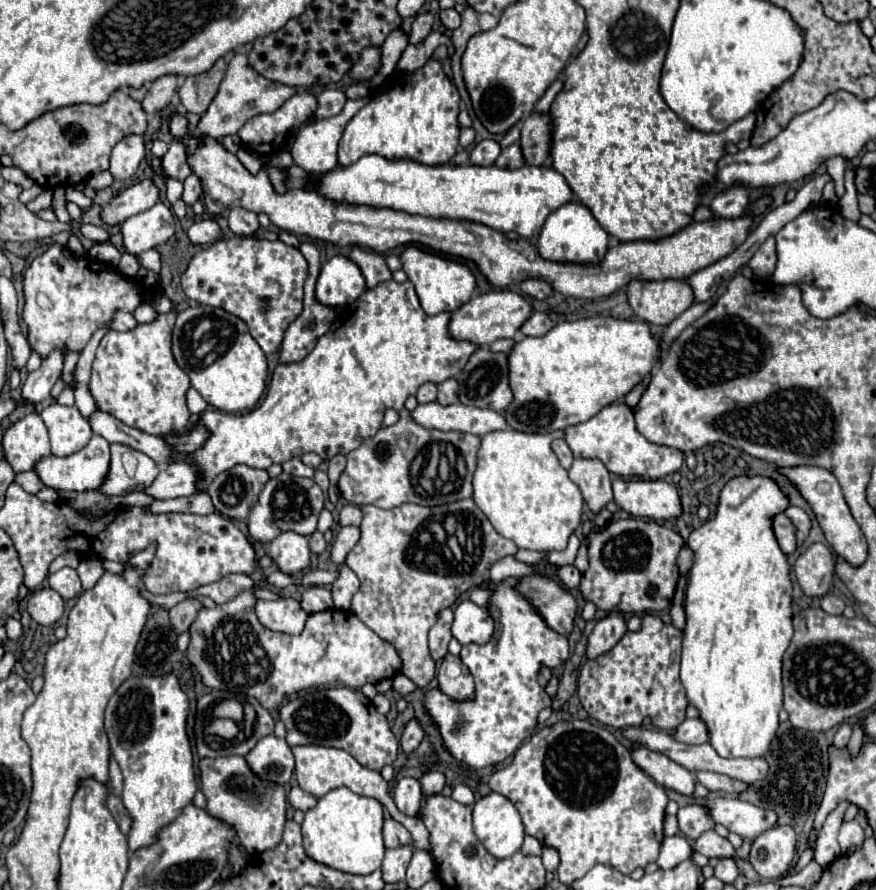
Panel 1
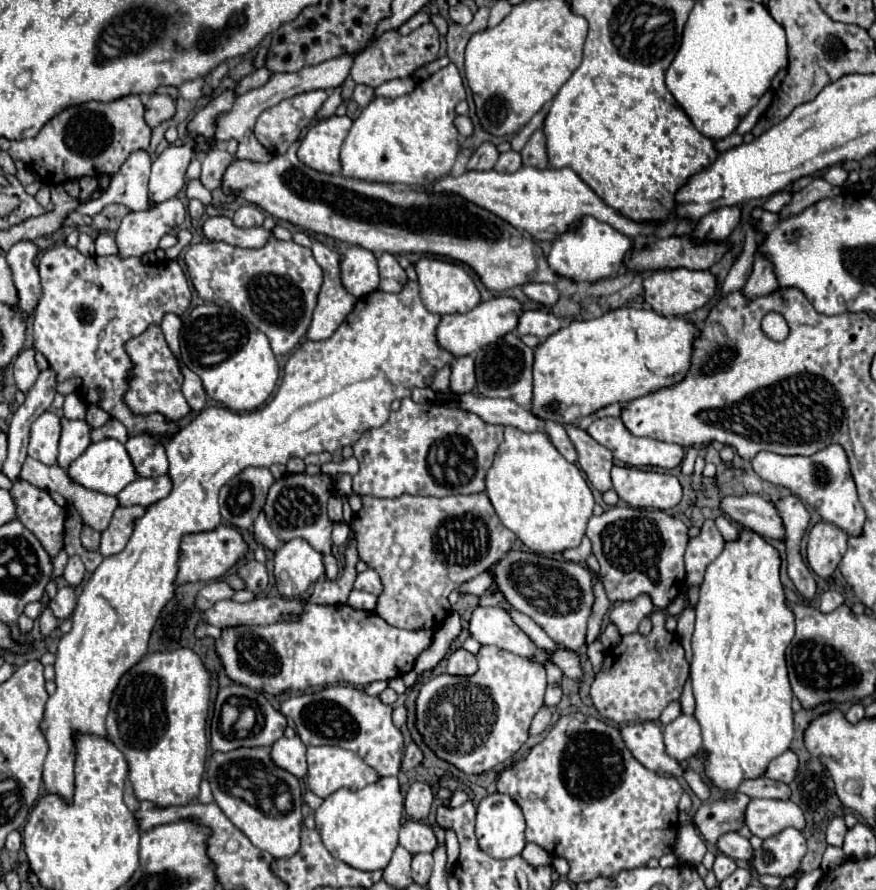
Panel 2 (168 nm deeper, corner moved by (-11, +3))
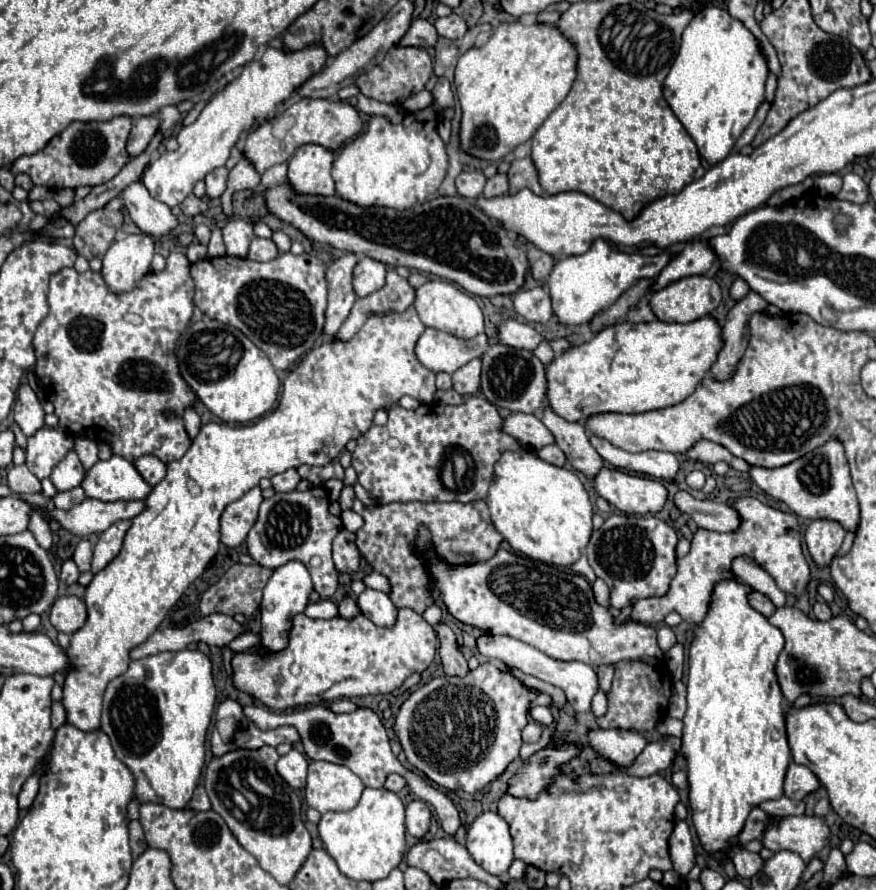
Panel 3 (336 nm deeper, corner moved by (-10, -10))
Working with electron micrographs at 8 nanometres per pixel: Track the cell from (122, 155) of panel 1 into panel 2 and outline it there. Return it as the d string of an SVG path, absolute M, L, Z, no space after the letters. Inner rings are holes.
M139 149L127 157L127 161L121 165L121 169L111 177L111 185L105 191L103 197L97 201L89 201L79 205L75 209L81 215L97 215L105 205L109 203L121 203L127 205L131 211L143 211L149 209L147 199L147 183L151 173L151 157L145 149Z

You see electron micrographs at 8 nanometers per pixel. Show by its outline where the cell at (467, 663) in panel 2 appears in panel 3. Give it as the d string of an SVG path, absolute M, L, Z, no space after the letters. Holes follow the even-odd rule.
M436 624L434 628L436 628L438 640L440 640L438 654L440 654L442 668L444 668L446 676L464 676L468 672L468 664L456 644L454 632L446 624Z

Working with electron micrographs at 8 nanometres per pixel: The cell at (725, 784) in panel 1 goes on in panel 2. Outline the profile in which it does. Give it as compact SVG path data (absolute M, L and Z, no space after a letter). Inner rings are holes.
M757 777L757 779L747 779L739 785L739 791L749 795L749 797L767 797L767 799L789 799L789 787L785 783L767 779L767 777Z

